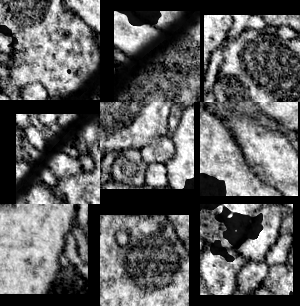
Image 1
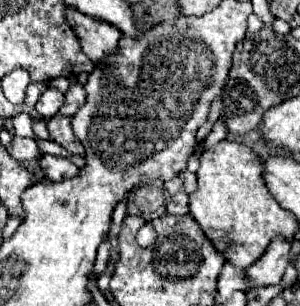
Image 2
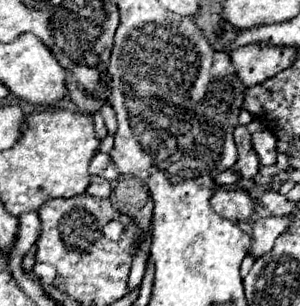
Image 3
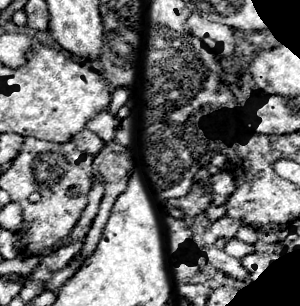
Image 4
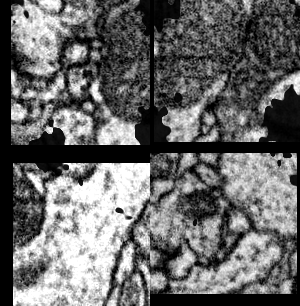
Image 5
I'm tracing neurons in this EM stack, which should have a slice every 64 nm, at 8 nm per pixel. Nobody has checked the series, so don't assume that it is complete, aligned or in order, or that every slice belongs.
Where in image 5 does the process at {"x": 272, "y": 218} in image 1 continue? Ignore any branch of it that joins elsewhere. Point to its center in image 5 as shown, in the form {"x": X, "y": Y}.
{"x": 250, "y": 262}

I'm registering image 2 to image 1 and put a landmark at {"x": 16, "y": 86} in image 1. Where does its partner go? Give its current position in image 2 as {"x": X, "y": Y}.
{"x": 0, "y": 70}

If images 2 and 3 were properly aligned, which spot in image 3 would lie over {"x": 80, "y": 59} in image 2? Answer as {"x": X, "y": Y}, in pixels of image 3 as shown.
{"x": 252, "y": 97}

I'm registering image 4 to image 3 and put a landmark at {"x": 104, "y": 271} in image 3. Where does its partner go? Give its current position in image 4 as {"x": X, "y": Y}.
{"x": 50, "y": 224}

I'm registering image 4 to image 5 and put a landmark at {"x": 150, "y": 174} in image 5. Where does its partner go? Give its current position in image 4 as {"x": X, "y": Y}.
{"x": 109, "y": 182}

